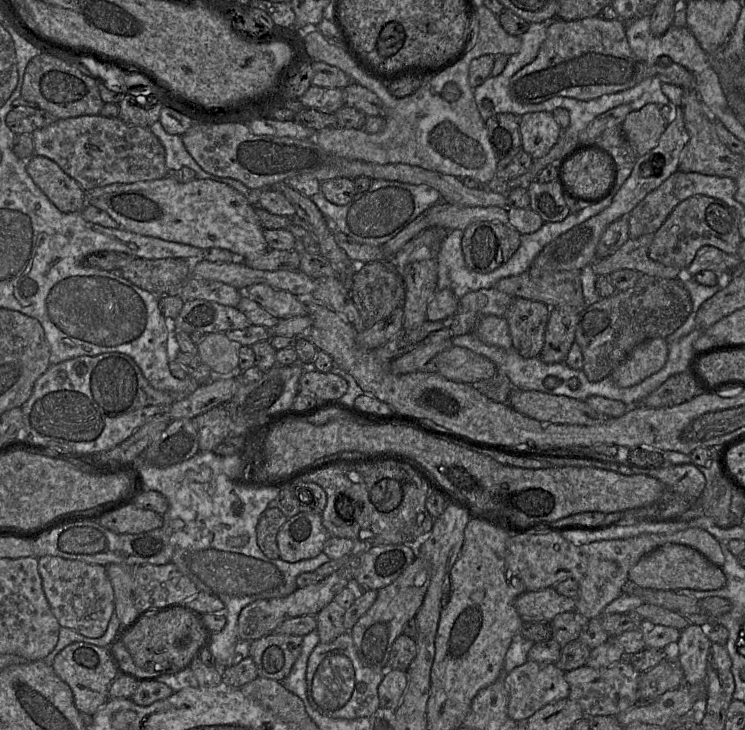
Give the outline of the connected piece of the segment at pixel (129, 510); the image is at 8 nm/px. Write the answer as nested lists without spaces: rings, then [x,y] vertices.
[[[131,504],[104,513],[96,521],[118,534],[139,534],[161,528],[163,515]]]

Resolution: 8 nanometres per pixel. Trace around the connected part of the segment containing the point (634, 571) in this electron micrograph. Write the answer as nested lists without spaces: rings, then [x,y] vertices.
[[[666,544],[643,556],[629,571],[629,581],[649,589],[671,590],[694,589],[717,590],[726,583],[721,567],[711,563],[697,550],[682,544]]]

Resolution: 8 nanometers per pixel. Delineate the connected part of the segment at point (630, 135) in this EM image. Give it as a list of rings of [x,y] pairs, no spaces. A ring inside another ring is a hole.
[[[646,104],[639,110],[631,111],[621,124],[623,134],[636,157],[656,147],[666,128],[661,106]]]

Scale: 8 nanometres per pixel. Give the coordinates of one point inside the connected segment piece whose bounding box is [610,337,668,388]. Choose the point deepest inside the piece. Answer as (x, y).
(649, 357)

